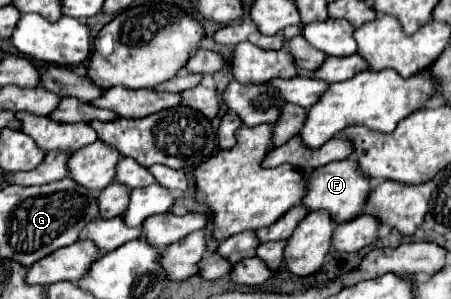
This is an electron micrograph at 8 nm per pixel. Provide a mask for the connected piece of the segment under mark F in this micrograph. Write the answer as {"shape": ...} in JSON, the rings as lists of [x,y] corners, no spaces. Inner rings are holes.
{"shape":[[[349,157],[343,161],[333,161],[329,165],[317,167],[313,171],[303,205],[311,211],[313,209],[327,209],[331,213],[333,221],[339,225],[339,223],[355,219],[357,215],[363,213],[365,195],[369,195],[371,189],[373,189],[373,181],[365,179],[365,175],[361,175],[361,171],[357,171],[357,157]]]}

